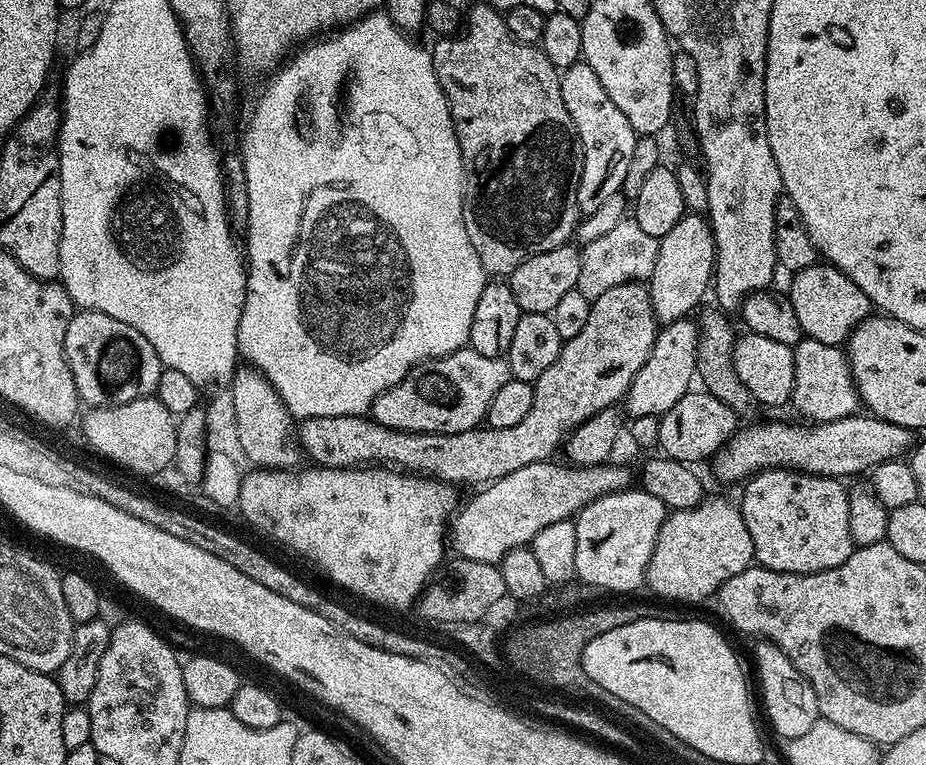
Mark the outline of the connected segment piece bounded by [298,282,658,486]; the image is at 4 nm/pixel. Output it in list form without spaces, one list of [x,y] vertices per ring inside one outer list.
[[[640,282],[616,285],[607,290],[601,297],[592,301],[590,318],[586,318],[585,328],[579,334],[563,341],[558,358],[532,384],[534,403],[531,404],[526,418],[506,430],[477,426],[465,432],[455,432],[444,436],[441,432],[404,432],[380,424],[367,415],[339,416],[338,418],[310,418],[298,424],[298,443],[300,451],[308,456],[313,465],[321,468],[359,468],[361,466],[391,466],[399,471],[426,476],[434,480],[442,480],[446,484],[476,484],[487,486],[492,481],[506,474],[514,474],[514,470],[522,470],[522,466],[537,464],[543,460],[551,461],[556,451],[565,447],[572,431],[582,422],[586,422],[594,414],[606,408],[619,405],[627,397],[630,382],[634,382],[634,374],[642,370],[642,362],[650,358],[650,350],[656,341],[658,321],[647,287]]]

